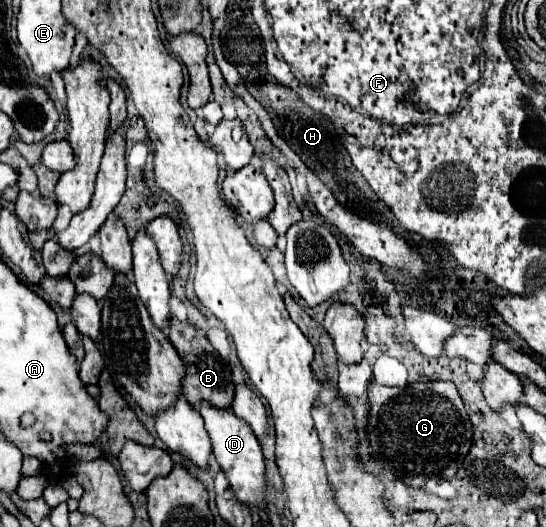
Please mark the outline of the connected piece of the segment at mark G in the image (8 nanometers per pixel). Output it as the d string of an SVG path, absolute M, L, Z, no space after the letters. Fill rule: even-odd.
M373 379L367 391L369 391L369 417L365 431L371 445L371 457L381 469L385 469L393 477L403 479L405 485L417 489L429 489L429 481L441 483L457 475L473 443L473 423L469 421L463 399L451 381L413 383L401 389L401 387L383 387Z

